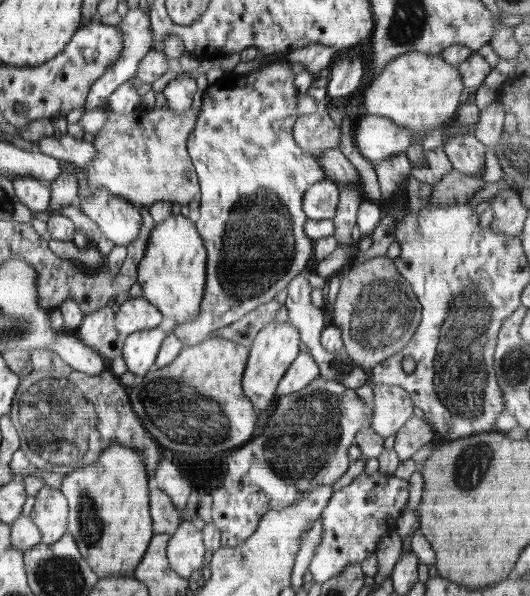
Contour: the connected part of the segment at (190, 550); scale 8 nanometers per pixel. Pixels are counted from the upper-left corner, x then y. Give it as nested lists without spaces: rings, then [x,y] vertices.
[[[182,520],[167,543],[167,558],[173,571],[184,580],[202,567],[206,557],[203,532],[192,522]]]

